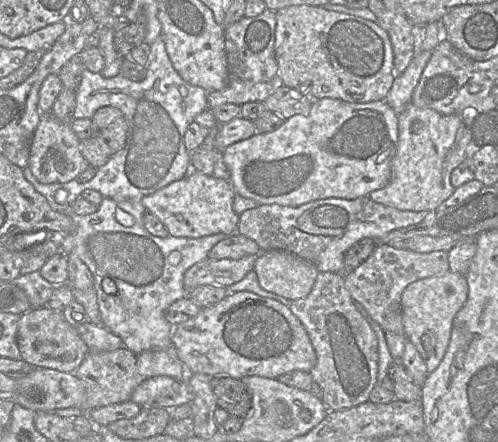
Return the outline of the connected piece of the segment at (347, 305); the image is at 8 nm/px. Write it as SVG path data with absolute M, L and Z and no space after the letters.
M319 272L311 292L304 298L292 300L288 308L307 330L316 352L317 362L310 374L313 381L321 386L322 401L328 410L348 409L367 402L370 392L377 384L378 339L368 320L355 307L344 277L339 273Z

